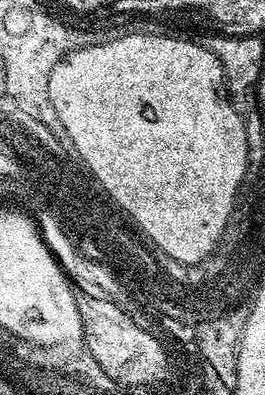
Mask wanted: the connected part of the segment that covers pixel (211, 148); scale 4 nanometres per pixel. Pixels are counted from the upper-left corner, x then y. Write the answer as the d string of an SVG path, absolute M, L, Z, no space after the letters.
M128 35L114 42L102 43L100 46L84 46L68 53L54 67L50 75L50 103L54 107L56 117L60 120L63 136L72 140L71 148L76 157L81 158L91 169L96 169L98 176L109 185L114 199L121 205L128 205L140 225L144 225L147 233L152 233L154 242L162 247L172 258L180 257L180 261L196 261L196 257L204 257L208 249L212 249L212 241L220 237L220 225L224 225L224 217L228 217L228 209L232 206L232 189L236 189L236 181L244 169L244 133L241 127L244 120L230 101L227 105L218 103L214 86L218 83L218 59L208 50L207 44L195 45L192 41L183 41L176 35Z

